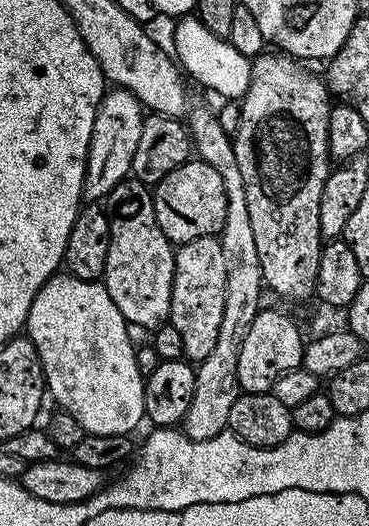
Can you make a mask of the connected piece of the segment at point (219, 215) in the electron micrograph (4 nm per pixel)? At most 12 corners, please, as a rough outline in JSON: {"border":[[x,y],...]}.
{"border":[[190,160],[155,187],[169,242],[221,234],[228,190]]}

